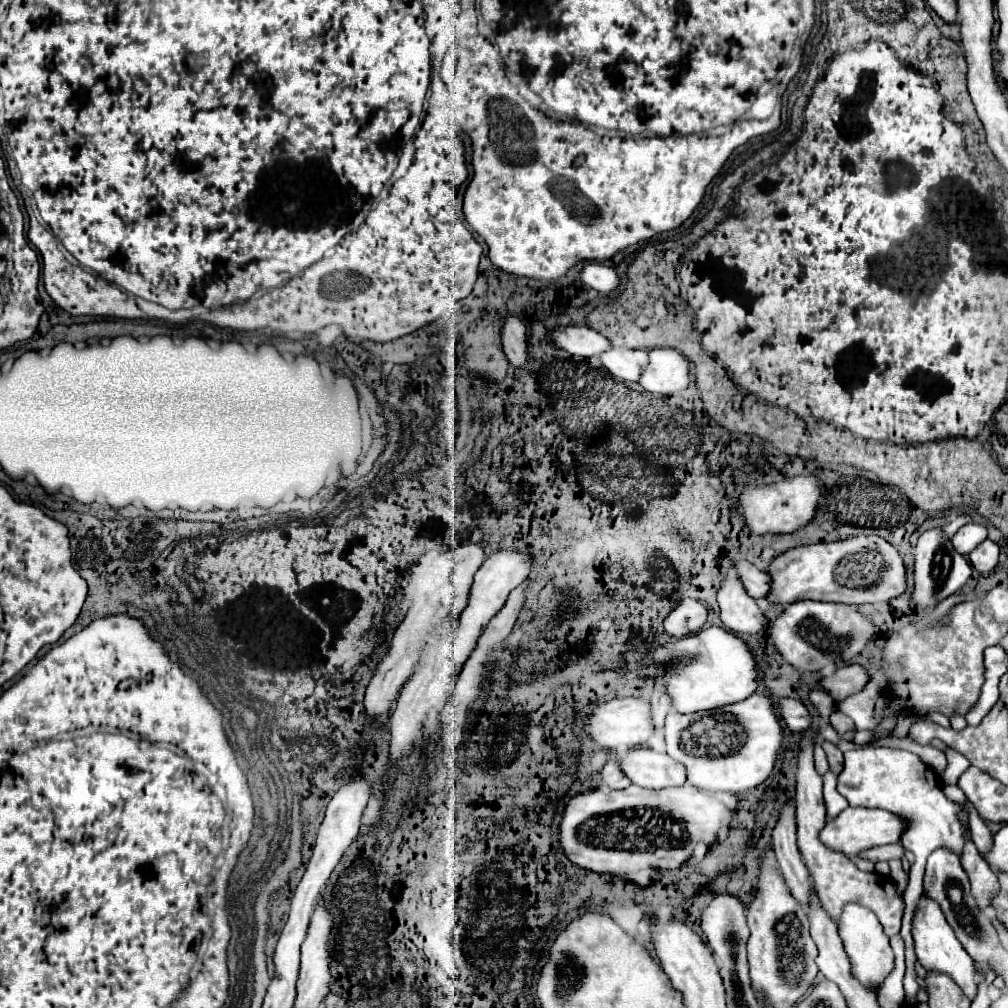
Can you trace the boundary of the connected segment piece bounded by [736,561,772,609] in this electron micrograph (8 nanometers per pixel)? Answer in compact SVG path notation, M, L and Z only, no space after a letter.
M738 561L738 563L736 563L736 573L738 573L738 577L742 579L748 595L754 597L762 609L766 609L766 607L770 605L770 603L768 603L768 593L770 593L770 583L772 583L770 575L758 571L758 569L756 569L752 563L748 563L748 561Z

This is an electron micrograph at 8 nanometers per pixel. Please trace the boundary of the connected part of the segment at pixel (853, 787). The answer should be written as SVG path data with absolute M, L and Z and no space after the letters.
M864 745L858 749L844 752L844 765L840 777L838 777L838 793L846 797L850 807L878 807L892 811L908 821L908 831L902 835L902 845L910 849L916 857L912 869L908 887L904 889L904 919L902 919L902 939L906 943L906 972L903 979L905 991L905 1003L912 1005L916 1003L916 995L919 985L915 978L917 976L916 953L914 953L914 939L912 939L912 921L918 907L918 901L924 893L922 889L922 877L924 877L924 865L932 851L938 847L944 847L952 851L954 855L962 857L962 849L966 843L968 827L960 819L962 807L948 799L942 791L942 783L938 773L928 765L920 761L918 755L904 751L904 749L888 749L888 747L876 747L876 745Z

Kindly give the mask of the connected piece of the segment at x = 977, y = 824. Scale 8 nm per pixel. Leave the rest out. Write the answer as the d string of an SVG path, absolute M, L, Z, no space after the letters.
M966 799L966 811L968 811L968 823L970 823L970 829L972 829L972 841L978 849L978 853L988 855L988 849L990 849L990 843L992 843L992 831L988 829L986 821L978 815L978 811L974 811L974 805Z

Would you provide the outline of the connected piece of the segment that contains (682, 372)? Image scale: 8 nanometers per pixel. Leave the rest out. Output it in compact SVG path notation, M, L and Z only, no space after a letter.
M652 349L640 387L654 395L674 395L690 385L690 361L676 349Z

